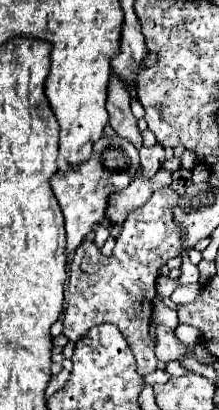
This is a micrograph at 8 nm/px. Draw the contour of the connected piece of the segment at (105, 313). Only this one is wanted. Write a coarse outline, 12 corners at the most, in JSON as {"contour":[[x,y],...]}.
{"contour":[[179,195],[129,213],[111,257],[83,241],[69,263],[63,333],[117,325],[141,375],[155,279],[183,253]]}

